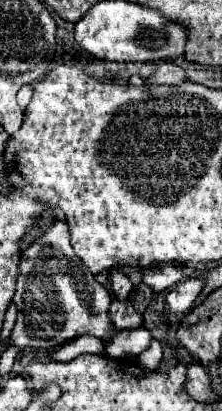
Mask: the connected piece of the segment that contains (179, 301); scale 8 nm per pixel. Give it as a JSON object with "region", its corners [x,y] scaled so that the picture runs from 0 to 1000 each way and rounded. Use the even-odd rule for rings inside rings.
{"region":[[[838,679],[838,684],[811,684],[811,689],[766,708],[766,718],[757,718],[757,727],[748,727],[757,747],[766,747],[784,762],[829,762],[829,757],[847,757],[847,752],[874,742],[874,732],[883,732],[883,723],[901,718],[901,708],[919,703],[919,693],[928,693],[919,679]]]}

